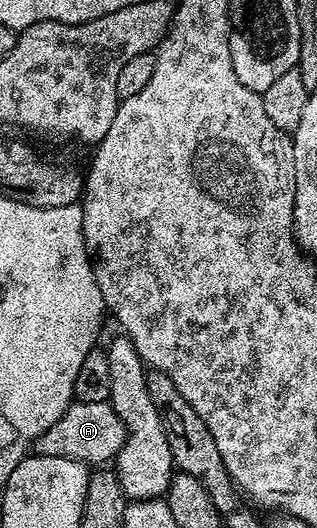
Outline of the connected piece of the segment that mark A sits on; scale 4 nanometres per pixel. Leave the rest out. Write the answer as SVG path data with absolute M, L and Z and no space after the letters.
M105 401L103 403L81 403L73 402L62 413L62 417L58 417L58 421L54 425L50 425L50 429L46 429L46 433L42 433L39 439L35 440L34 451L38 455L57 455L58 457L66 457L67 459L78 459L85 464L100 463L96 465L104 465L107 461L115 460L116 454L122 449L124 444L124 426L114 413L111 403Z

